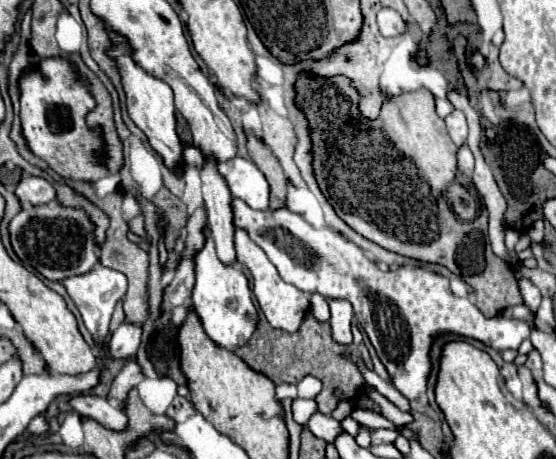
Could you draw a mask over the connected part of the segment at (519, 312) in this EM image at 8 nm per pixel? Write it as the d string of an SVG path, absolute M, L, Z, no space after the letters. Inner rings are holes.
M514 305L514 307L508 307L502 315L504 315L504 317L518 317L518 319L526 319L528 323L532 323L532 311L530 311L526 305Z

